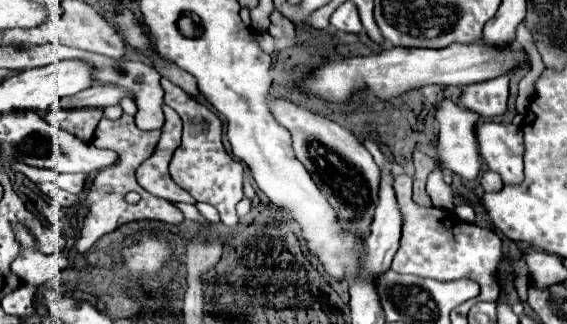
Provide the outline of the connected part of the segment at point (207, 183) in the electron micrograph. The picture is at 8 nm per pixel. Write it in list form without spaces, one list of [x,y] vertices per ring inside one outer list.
[[[162,78],[162,88],[164,88],[164,104],[174,108],[182,122],[182,144],[176,148],[172,162],[170,162],[170,176],[172,180],[184,188],[194,200],[198,202],[208,202],[216,206],[220,212],[220,222],[224,226],[234,226],[238,222],[236,214],[236,204],[242,200],[242,174],[244,166],[240,160],[232,158],[224,144],[222,144],[222,122],[220,118],[206,108],[202,102],[194,100],[188,92],[184,92],[180,86],[172,84],[168,78]]]

